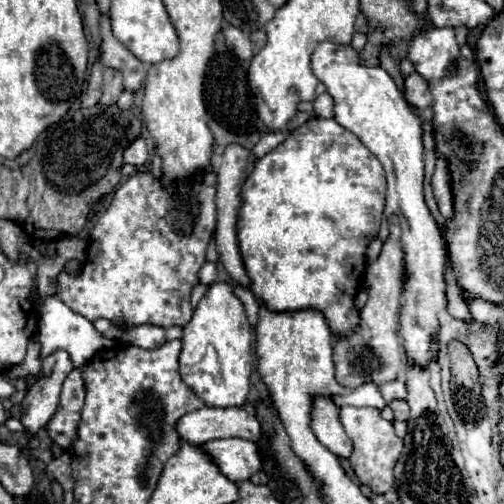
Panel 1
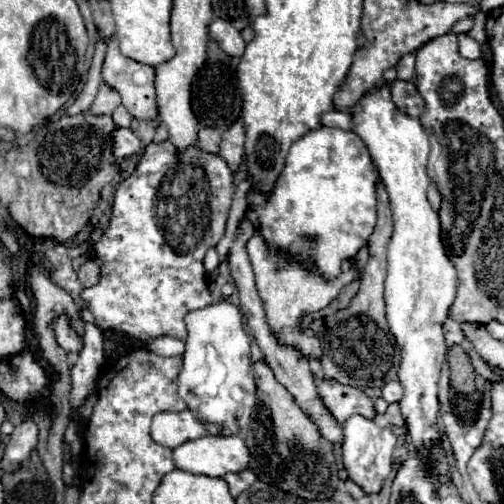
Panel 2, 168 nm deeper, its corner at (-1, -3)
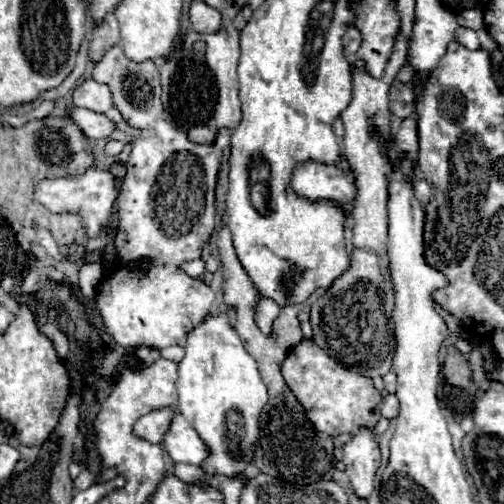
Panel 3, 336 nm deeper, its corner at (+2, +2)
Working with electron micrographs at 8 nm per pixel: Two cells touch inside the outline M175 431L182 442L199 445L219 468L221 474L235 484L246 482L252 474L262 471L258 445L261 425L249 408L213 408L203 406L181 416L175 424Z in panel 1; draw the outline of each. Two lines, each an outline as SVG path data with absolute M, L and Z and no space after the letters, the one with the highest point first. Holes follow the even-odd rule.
M203 406L181 416L175 431L182 442L205 444L217 438L259 440L261 425L249 408Z
M217 438L200 444L199 448L210 456L221 474L235 484L246 482L252 474L262 471L256 441L245 438Z

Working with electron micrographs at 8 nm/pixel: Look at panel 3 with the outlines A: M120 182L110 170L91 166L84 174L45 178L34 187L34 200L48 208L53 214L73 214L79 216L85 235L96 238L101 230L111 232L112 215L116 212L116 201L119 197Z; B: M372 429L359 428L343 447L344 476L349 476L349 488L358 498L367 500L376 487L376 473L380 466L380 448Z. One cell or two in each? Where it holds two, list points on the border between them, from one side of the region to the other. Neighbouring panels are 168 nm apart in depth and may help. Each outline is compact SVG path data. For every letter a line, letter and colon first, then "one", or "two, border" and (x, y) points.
A: one
B: one

